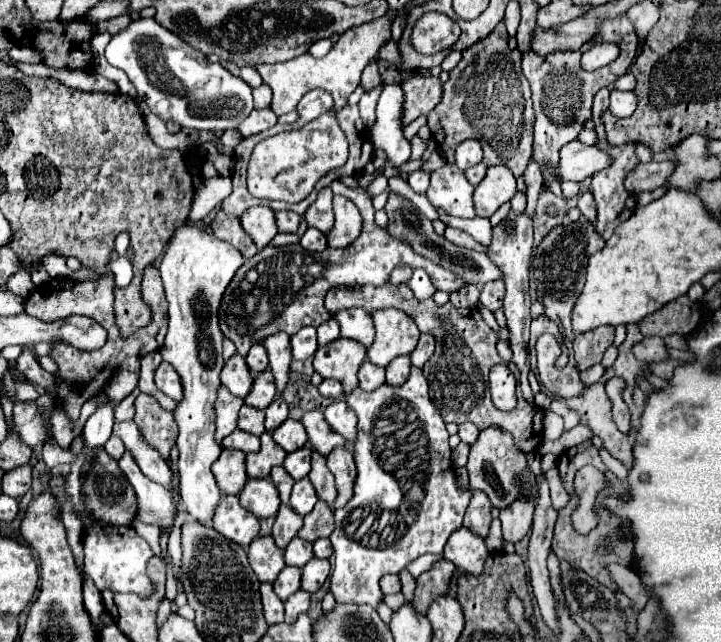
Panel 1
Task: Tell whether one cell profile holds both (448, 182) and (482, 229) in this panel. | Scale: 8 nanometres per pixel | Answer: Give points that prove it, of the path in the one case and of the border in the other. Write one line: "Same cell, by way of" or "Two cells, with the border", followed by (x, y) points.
Two cells, with the border (435, 207), (443, 208), (445, 212), (448, 212), (453, 216), (458, 216), (465, 219), (473, 219), (476, 215)

